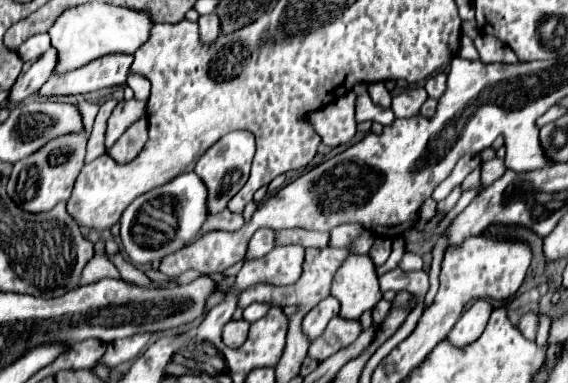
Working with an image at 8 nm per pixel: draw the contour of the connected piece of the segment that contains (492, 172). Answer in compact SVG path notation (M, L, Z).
M495 157L495 159L487 161L487 163L483 163L483 171L481 171L481 187L487 187L487 185L495 183L505 171L507 171L507 169L505 169L505 163L503 163L503 159L499 159L499 157Z

